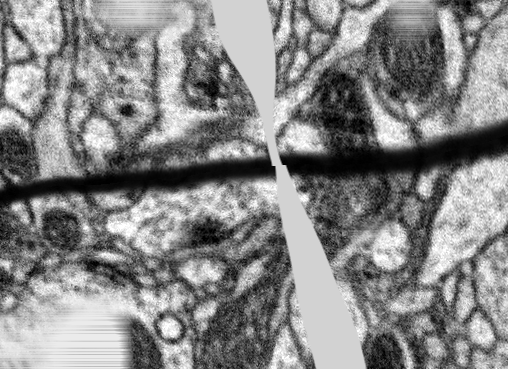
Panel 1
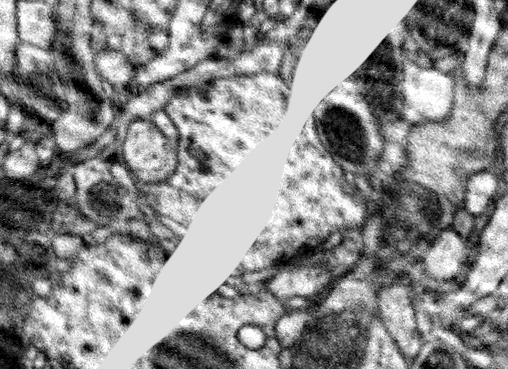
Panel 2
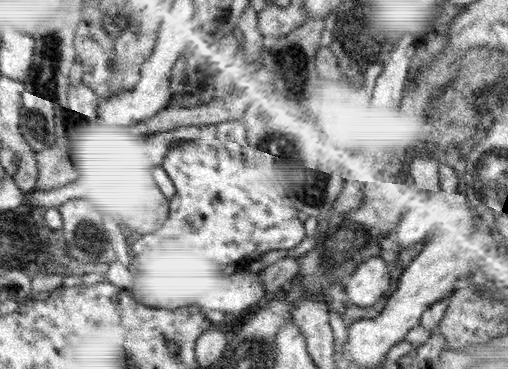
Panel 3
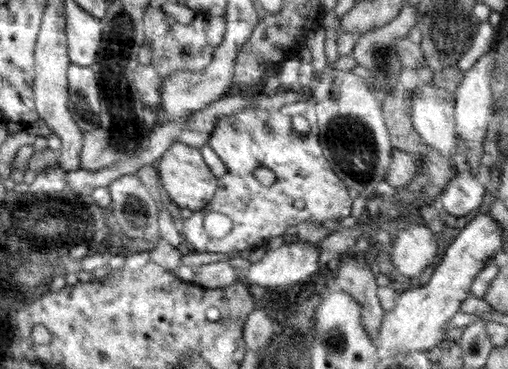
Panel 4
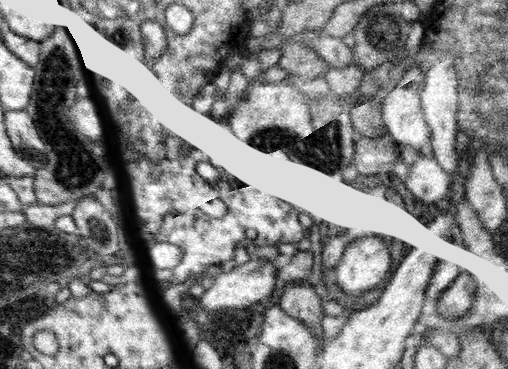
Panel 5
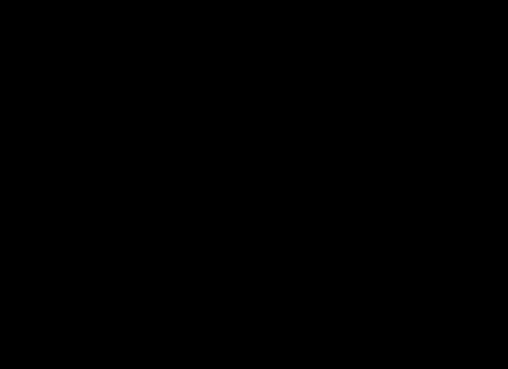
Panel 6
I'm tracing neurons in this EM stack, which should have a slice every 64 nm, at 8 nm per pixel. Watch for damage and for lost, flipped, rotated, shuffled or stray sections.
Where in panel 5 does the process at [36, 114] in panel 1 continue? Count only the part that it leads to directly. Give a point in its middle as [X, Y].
[16, 80]

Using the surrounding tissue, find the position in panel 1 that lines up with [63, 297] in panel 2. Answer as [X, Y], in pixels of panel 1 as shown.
[10, 311]

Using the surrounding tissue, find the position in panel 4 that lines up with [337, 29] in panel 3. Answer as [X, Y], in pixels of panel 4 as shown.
[423, 25]

